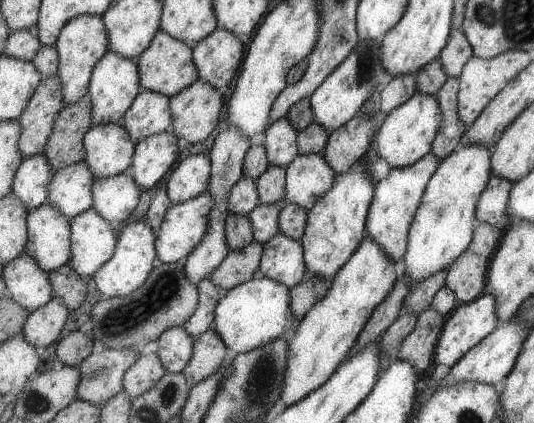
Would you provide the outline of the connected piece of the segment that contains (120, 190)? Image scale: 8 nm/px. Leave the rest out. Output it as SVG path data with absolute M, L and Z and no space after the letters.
M131 172L110 178L96 178L94 208L110 222L128 222L140 204L143 189Z

